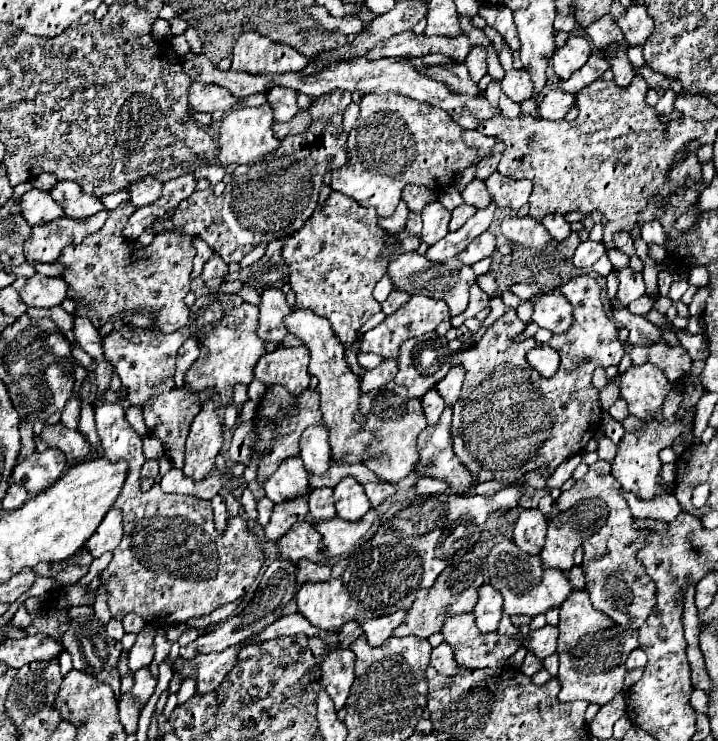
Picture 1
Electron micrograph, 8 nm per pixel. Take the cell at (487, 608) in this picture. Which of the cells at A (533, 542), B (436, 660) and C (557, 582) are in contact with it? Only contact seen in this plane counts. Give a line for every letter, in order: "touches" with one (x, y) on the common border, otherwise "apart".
A: apart
B: apart
C: touches (500, 593)

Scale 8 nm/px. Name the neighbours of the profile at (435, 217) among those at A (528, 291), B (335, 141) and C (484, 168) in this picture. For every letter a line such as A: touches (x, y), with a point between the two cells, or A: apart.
A: apart
B: apart
C: apart

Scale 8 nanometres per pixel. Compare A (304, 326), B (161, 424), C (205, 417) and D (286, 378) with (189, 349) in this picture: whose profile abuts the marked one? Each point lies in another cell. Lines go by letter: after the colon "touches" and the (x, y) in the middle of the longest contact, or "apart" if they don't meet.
A: apart
B: touches (175, 384)
C: apart
D: apart

